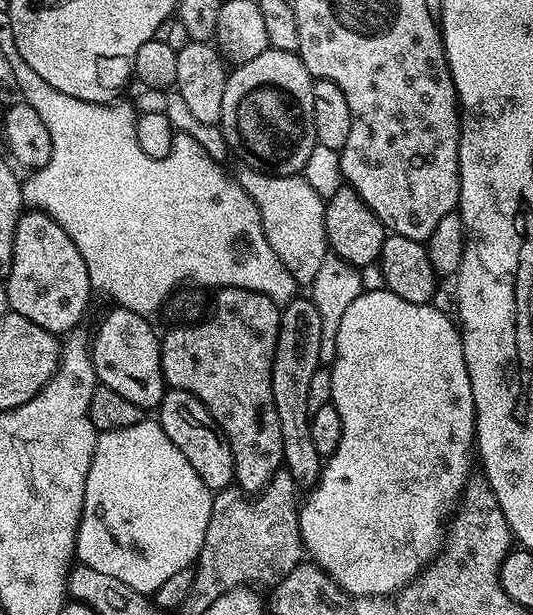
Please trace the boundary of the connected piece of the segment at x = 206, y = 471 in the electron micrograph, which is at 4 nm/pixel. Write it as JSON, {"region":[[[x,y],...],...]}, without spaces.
{"region":[[[184,389],[167,390],[162,404],[156,409],[156,421],[168,433],[168,441],[188,457],[188,465],[200,473],[200,481],[212,493],[226,490],[234,483],[234,458],[232,449],[226,440],[226,434],[220,429],[210,410],[192,393]]]}

